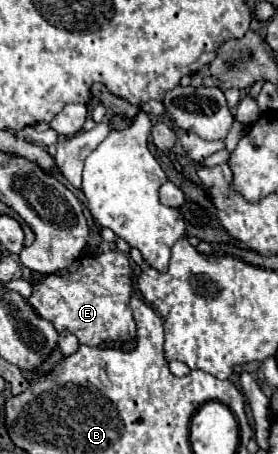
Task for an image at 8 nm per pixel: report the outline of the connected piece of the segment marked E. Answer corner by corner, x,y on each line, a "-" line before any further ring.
103,252
99,256
77,258
69,268
45,276
33,284
33,294
27,302
33,310
49,320
57,332
67,330
85,346
101,346
103,342
125,342
135,338
135,320
129,308
133,294
131,266
127,254

